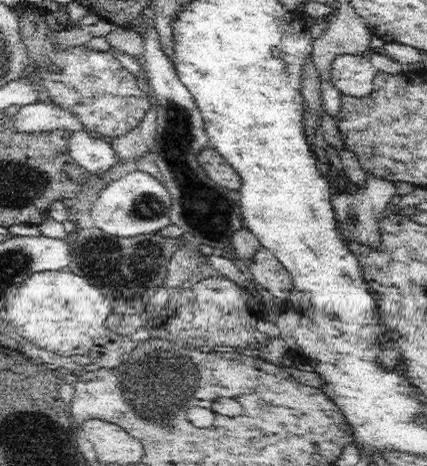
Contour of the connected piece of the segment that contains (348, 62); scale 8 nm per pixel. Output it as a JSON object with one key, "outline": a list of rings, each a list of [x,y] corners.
{"outline":[[[341,54],[332,62],[330,81],[341,93],[363,97],[372,92],[377,73],[367,54]]]}

